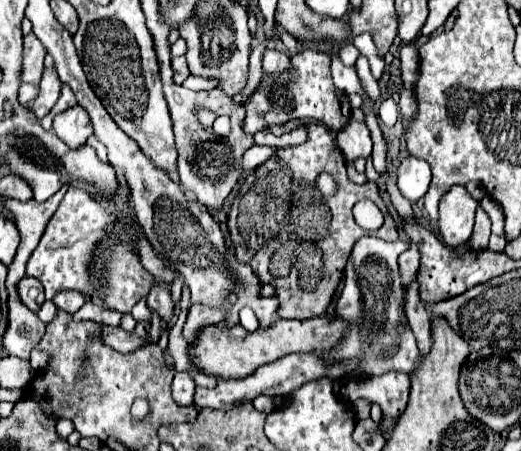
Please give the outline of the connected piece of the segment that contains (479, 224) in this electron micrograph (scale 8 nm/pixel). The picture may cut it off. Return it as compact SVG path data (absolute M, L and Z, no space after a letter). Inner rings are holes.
M479 207L479 209L477 209L475 229L473 229L473 235L471 235L471 239L469 239L471 249L477 249L477 251L487 249L489 235L491 235L491 219L489 219L489 215Z

